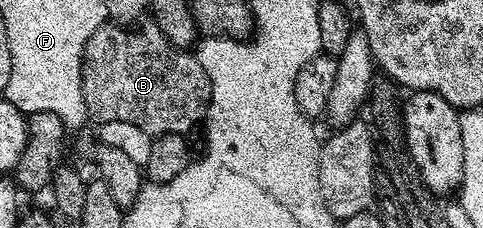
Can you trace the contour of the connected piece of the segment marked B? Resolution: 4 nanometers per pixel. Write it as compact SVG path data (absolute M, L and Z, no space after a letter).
M147 21L143 25L142 31L132 30L126 25L104 25L98 32L91 37L86 46L86 54L82 56L82 100L86 106L85 114L91 115L95 119L95 124L101 125L108 121L128 121L128 125L137 125L144 129L151 137L160 135L186 135L195 130L205 120L206 111L210 107L210 78L208 73L204 73L204 65L200 65L197 54L191 53L186 49L173 47L164 37L164 33L153 21Z

